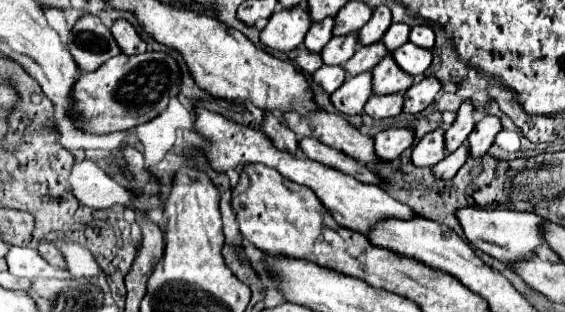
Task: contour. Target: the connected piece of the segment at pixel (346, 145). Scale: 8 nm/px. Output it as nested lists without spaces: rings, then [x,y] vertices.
[[[318,111],[306,117],[296,113],[286,113],[282,117],[298,139],[314,137],[324,145],[358,159],[360,163],[380,163],[380,159],[376,159],[374,139],[358,131],[354,125],[350,125],[344,117],[336,113]]]

